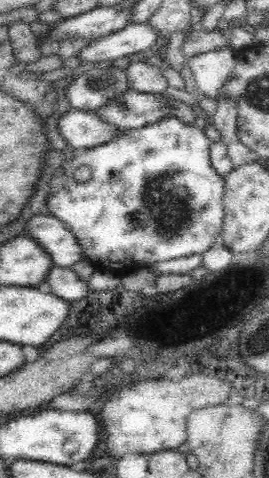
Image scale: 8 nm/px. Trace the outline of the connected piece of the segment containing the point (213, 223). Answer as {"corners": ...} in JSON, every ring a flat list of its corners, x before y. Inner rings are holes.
{"corners":[[173,116,163,118,161,121,148,124,148,126,139,129,129,129,119,134,113,141,104,142,100,146,90,147,85,150,72,152,73,158,70,162,66,162,65,166,59,173,59,182,51,185,50,193,47,198,47,208,45,214,49,214,61,221,77,239,79,249,83,251,85,259,89,262,97,262,109,271,121,273,122,269,133,264,151,265,156,261,167,261,183,256,191,256,191,254,203,254,205,250,209,250,211,245,218,239,221,226,223,226,222,215,223,197,224,197,224,178,215,173,210,167,210,145,211,141,207,139,204,130,199,130,193,123,181,122,179,118],[79,166,87,166,91,169,91,180,77,184,73,179,73,172]]}

